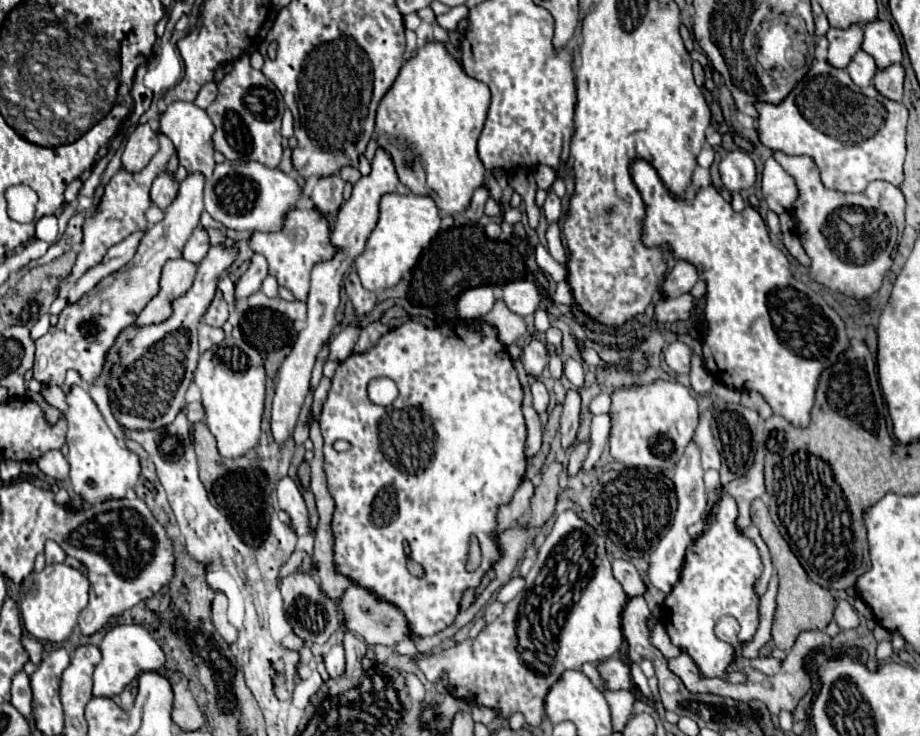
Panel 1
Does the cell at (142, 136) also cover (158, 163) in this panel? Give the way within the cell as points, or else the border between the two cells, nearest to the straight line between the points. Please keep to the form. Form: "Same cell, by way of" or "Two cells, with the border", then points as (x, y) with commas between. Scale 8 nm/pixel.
Two cells, with the border (122, 169), (130, 172), (130, 174), (139, 174), (146, 168), (159, 150), (159, 135)

